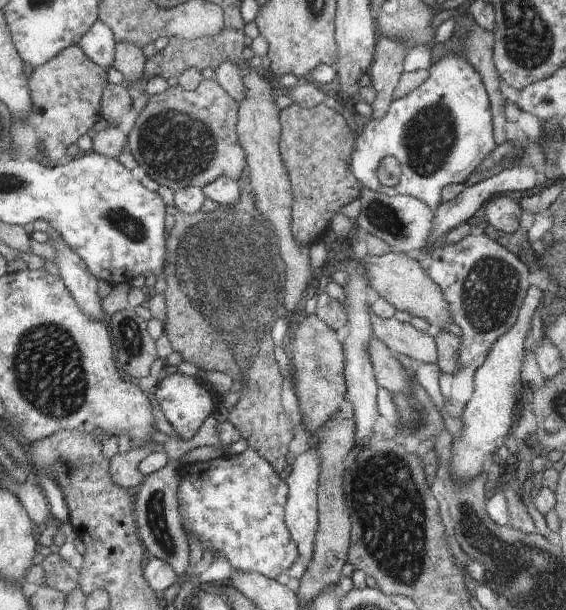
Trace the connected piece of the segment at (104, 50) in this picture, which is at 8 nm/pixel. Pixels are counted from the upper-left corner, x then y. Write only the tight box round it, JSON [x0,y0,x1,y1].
[78,21,116,70]

